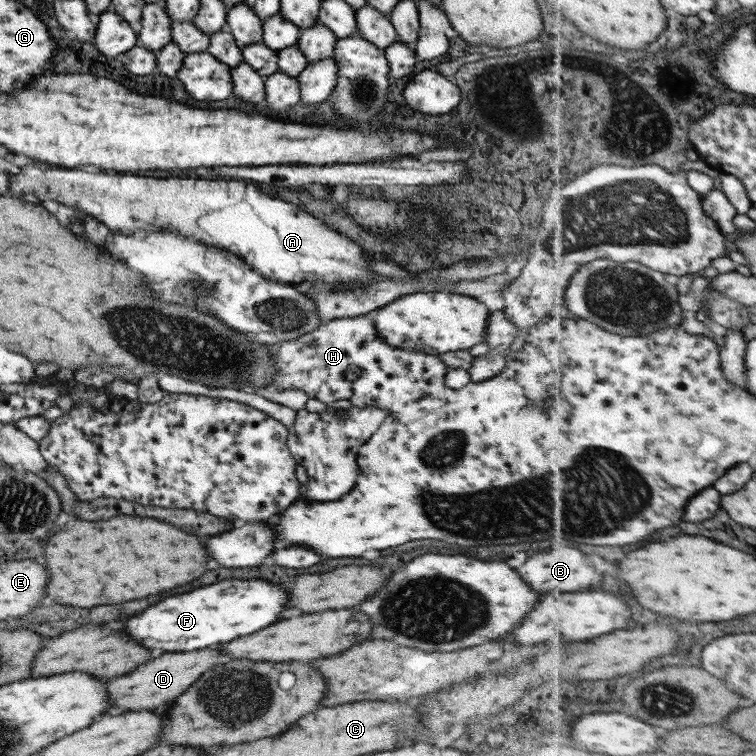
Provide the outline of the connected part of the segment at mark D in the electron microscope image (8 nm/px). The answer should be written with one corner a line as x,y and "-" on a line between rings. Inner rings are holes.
203,648
201,652
181,652
181,654
161,654
159,658
147,660
145,664
139,664
133,672
115,678
113,682
107,684
107,700
111,708
117,710
147,710
147,708
157,708
165,702
173,702
197,676
209,670
211,666
221,664
221,652

